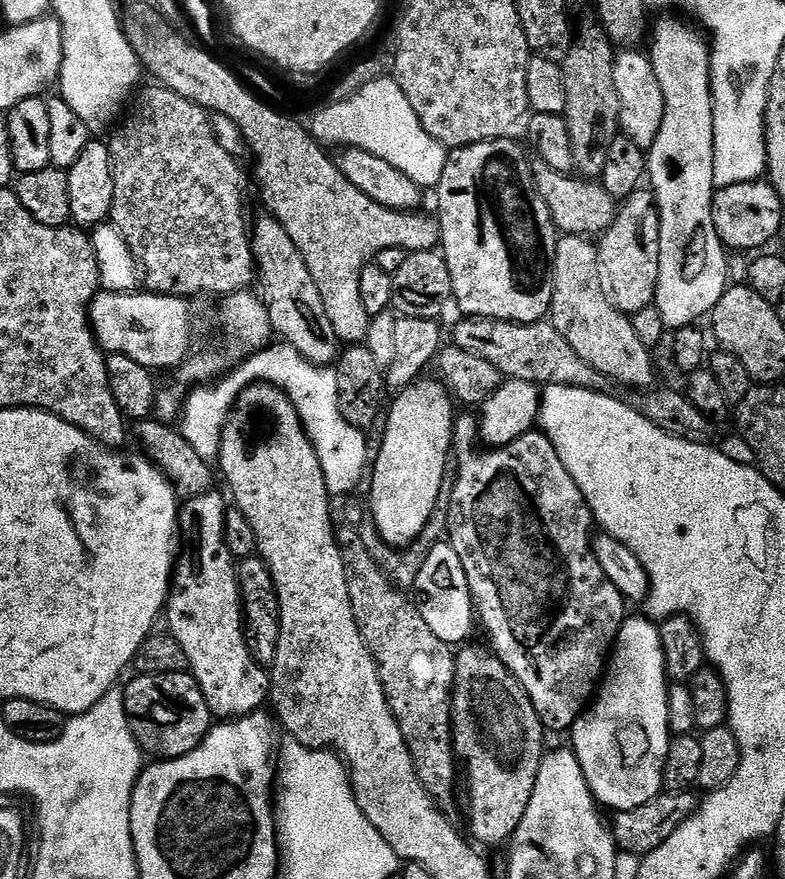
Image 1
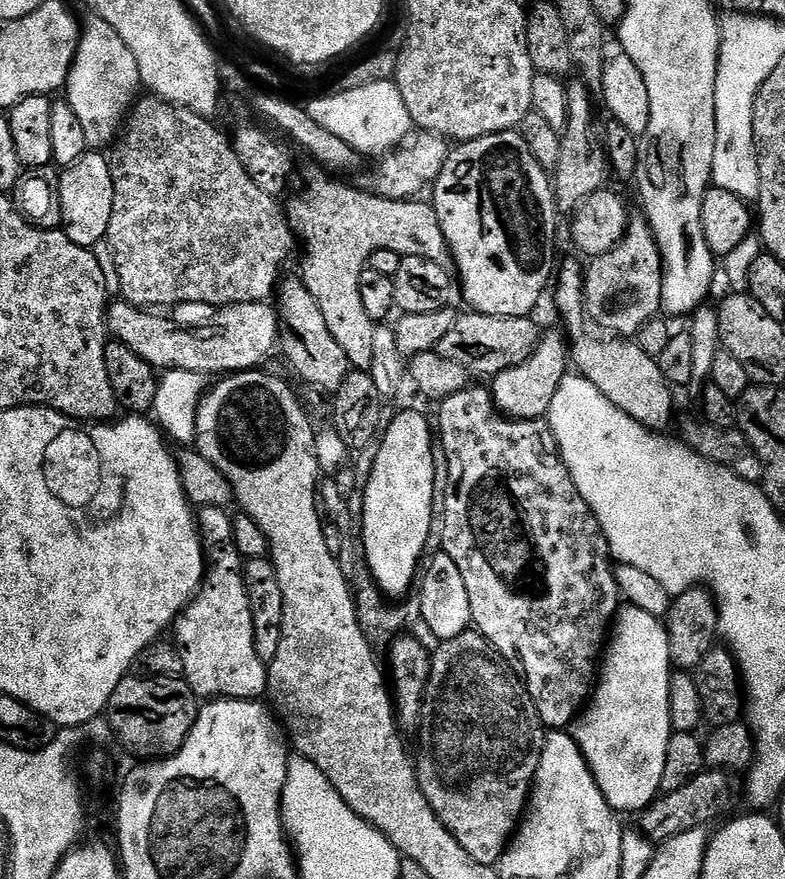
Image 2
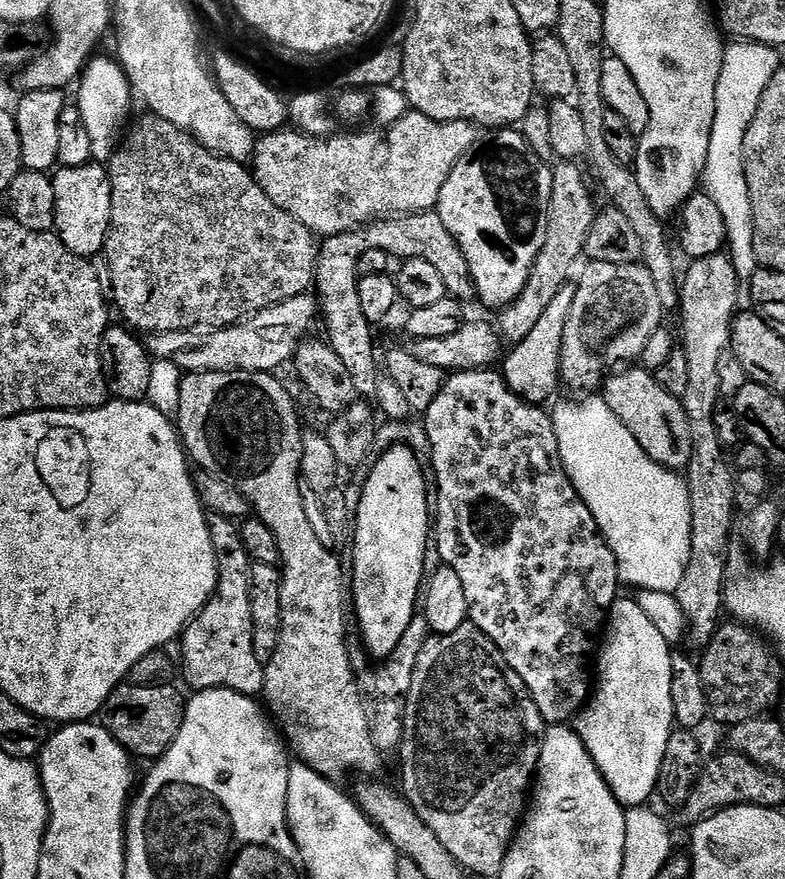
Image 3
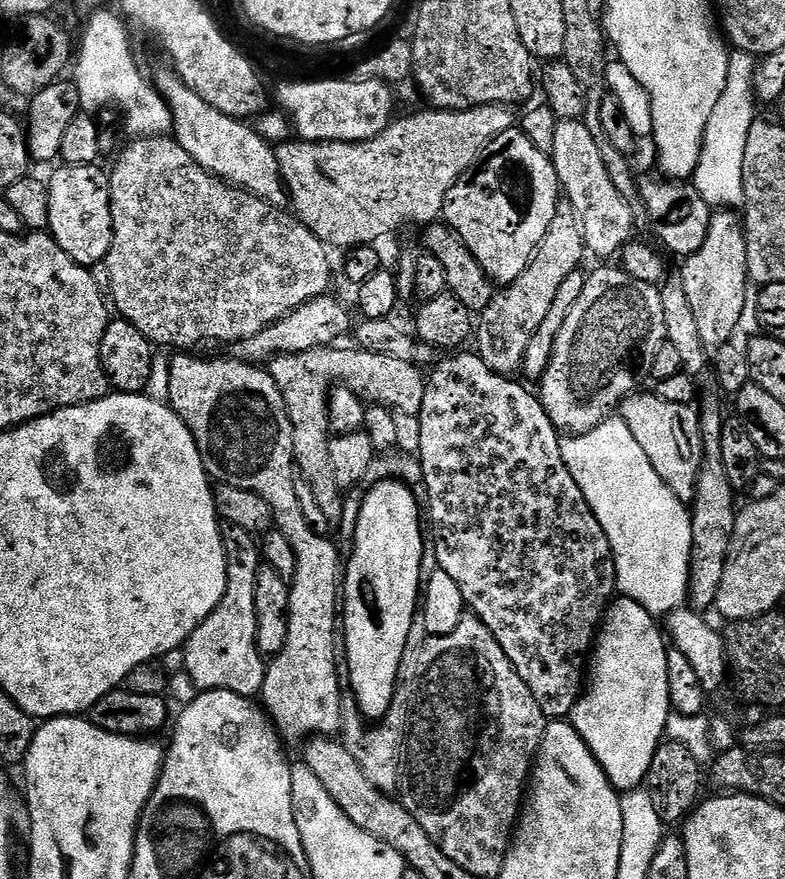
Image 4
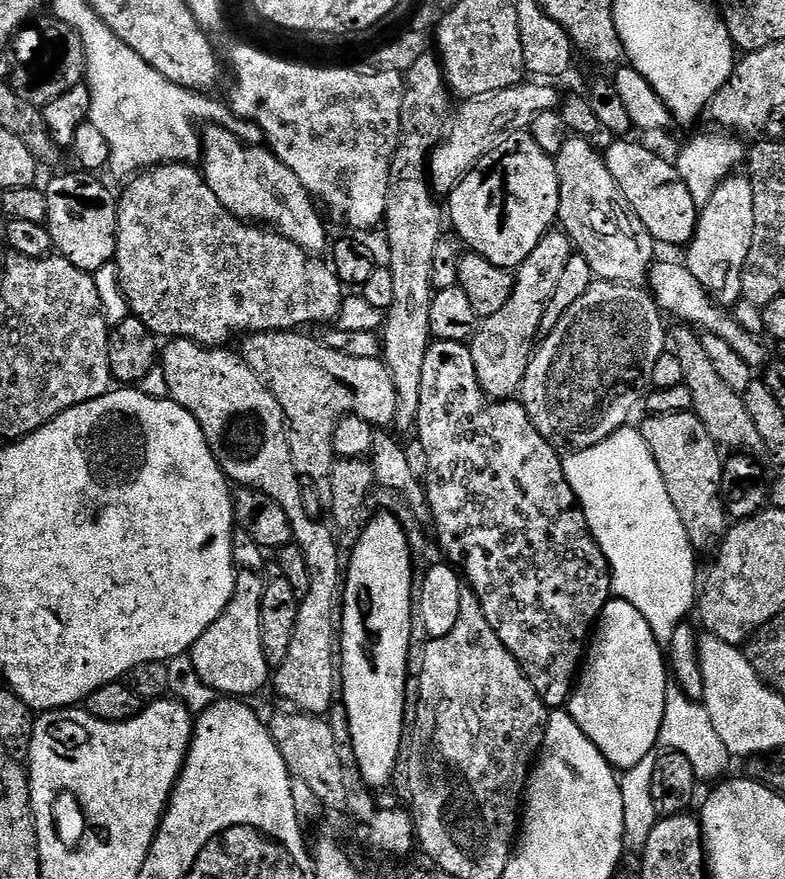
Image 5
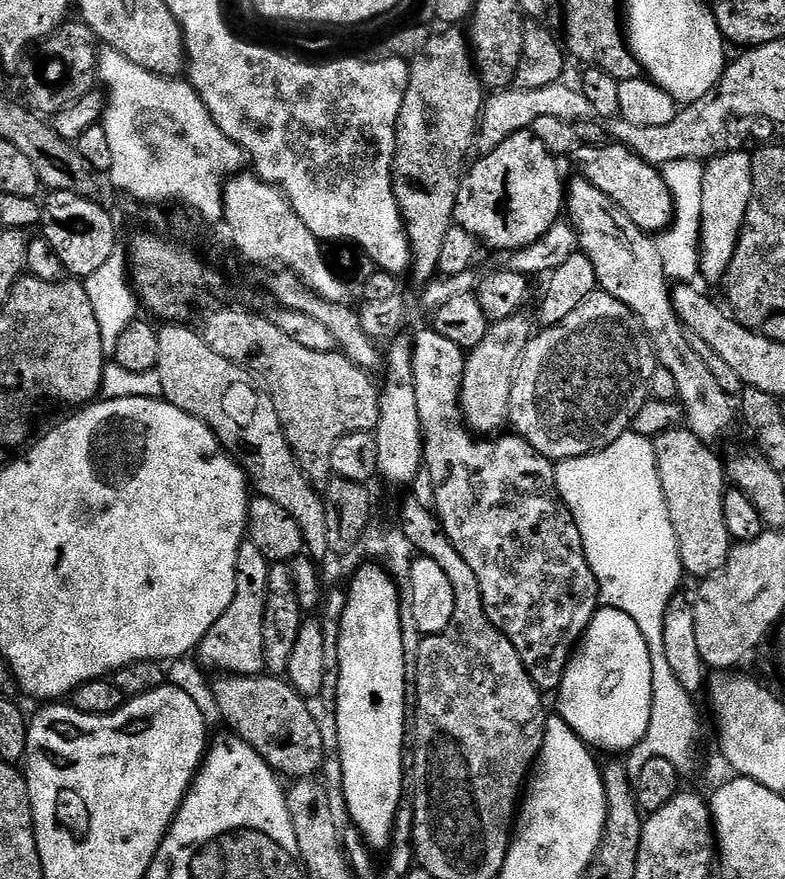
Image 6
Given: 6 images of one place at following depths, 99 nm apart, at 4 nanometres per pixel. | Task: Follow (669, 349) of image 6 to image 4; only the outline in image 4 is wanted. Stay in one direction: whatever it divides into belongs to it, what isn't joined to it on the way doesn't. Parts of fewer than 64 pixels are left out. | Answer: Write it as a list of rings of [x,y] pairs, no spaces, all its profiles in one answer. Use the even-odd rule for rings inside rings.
[[[557,119],[556,129],[552,137],[554,138],[554,146],[550,153],[552,165],[558,174],[563,199],[571,206],[572,212],[579,220],[580,228],[584,232],[585,249],[591,255],[593,252],[596,256],[615,257],[620,249],[633,239],[632,207],[624,201],[622,194],[618,194],[618,190],[614,190],[614,182],[610,182],[610,174],[606,174],[606,162],[602,162],[602,154],[598,154],[598,142],[591,136],[590,130],[586,130],[583,119]]]

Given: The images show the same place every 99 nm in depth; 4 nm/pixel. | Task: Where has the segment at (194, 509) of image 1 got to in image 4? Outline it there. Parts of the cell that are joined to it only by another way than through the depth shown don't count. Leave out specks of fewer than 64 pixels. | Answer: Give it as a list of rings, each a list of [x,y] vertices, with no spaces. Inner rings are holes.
[[[225,523],[222,528],[222,542],[226,554],[226,594],[222,602],[188,636],[184,643],[184,668],[205,692],[226,690],[239,696],[256,698],[264,690],[265,657],[260,655],[256,645],[256,615],[254,614],[254,586],[258,586],[258,570],[262,557],[257,537],[242,530],[242,526]]]

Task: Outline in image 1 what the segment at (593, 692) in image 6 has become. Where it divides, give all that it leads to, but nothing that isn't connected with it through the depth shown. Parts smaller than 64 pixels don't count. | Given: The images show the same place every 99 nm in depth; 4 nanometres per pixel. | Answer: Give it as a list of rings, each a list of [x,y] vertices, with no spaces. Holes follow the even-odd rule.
[[[629,615],[627,619],[625,619],[623,626],[618,630],[616,643],[612,646],[610,659],[606,665],[606,675],[603,677],[602,683],[594,699],[591,701],[590,707],[581,712],[578,719],[574,722],[574,726],[570,730],[570,737],[572,736],[570,748],[575,752],[578,762],[582,766],[582,774],[586,778],[588,788],[605,809],[608,807],[612,808],[611,810],[630,810],[634,806],[642,806],[657,791],[658,778],[663,777],[664,763],[666,762],[666,754],[668,753],[668,746],[670,743],[670,733],[668,731],[669,683],[668,673],[664,671],[664,655],[662,654],[662,642],[660,641],[659,627],[657,627],[647,615]]]

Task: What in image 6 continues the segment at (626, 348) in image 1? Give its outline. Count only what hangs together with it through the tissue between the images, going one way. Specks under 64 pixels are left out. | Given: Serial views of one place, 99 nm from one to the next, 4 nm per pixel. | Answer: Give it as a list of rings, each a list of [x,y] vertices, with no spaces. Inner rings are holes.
[[[686,426],[670,430],[666,434],[655,437],[656,465],[658,478],[662,482],[662,494],[666,498],[666,506],[670,510],[670,522],[674,526],[674,534],[678,538],[680,561],[689,577],[703,578],[712,576],[722,566],[726,566],[728,555],[732,552],[734,541],[730,530],[726,530],[726,517],[722,515],[722,498],[726,491],[726,464],[711,452],[709,445],[700,440]]]

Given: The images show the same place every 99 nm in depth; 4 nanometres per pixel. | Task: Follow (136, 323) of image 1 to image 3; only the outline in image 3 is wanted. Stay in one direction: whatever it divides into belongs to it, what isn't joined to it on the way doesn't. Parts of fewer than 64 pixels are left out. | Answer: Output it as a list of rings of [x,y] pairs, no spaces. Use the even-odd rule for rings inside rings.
[[[315,295],[295,296],[292,300],[278,302],[258,314],[242,320],[238,324],[229,324],[226,328],[211,330],[189,330],[186,332],[154,332],[147,337],[148,353],[156,360],[172,362],[181,373],[190,372],[270,372],[275,373],[284,363],[295,357],[296,349],[313,335],[312,327],[318,324],[318,300]]]

